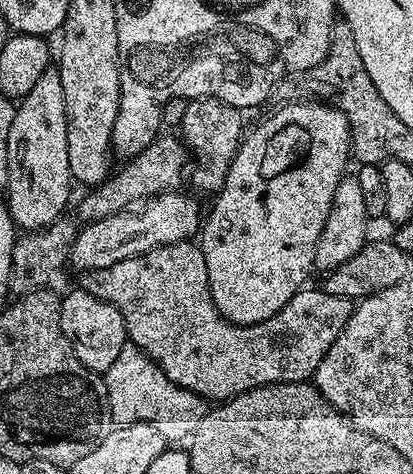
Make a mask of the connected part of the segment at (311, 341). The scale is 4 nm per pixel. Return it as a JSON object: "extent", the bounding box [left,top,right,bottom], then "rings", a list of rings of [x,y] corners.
{"extent":[83,241,354,401],"rings":[[[192,241],[155,247],[141,255],[130,257],[126,261],[118,261],[106,269],[87,272],[83,276],[83,279],[83,290],[89,291],[91,295],[98,297],[102,301],[106,301],[110,305],[114,305],[114,309],[118,309],[118,313],[122,313],[124,329],[131,346],[139,347],[141,351],[147,353],[159,365],[162,373],[166,373],[166,377],[170,377],[170,381],[174,381],[182,389],[194,392],[194,394],[200,396],[205,401],[211,401],[211,399],[216,399],[215,401],[227,401],[233,399],[235,395],[243,395],[245,391],[253,391],[255,387],[270,387],[273,383],[303,383],[311,380],[316,374],[322,357],[326,357],[330,345],[334,345],[338,333],[348,324],[348,319],[352,315],[354,306],[353,300],[343,299],[337,295],[327,295],[323,289],[316,289],[316,291],[302,289],[282,310],[274,313],[274,317],[270,317],[266,321],[255,323],[254,325],[246,325],[245,327],[237,323],[232,323],[214,305],[212,294],[210,293],[210,285],[208,284],[208,274],[206,273],[206,257],[202,257],[199,246]]]}

